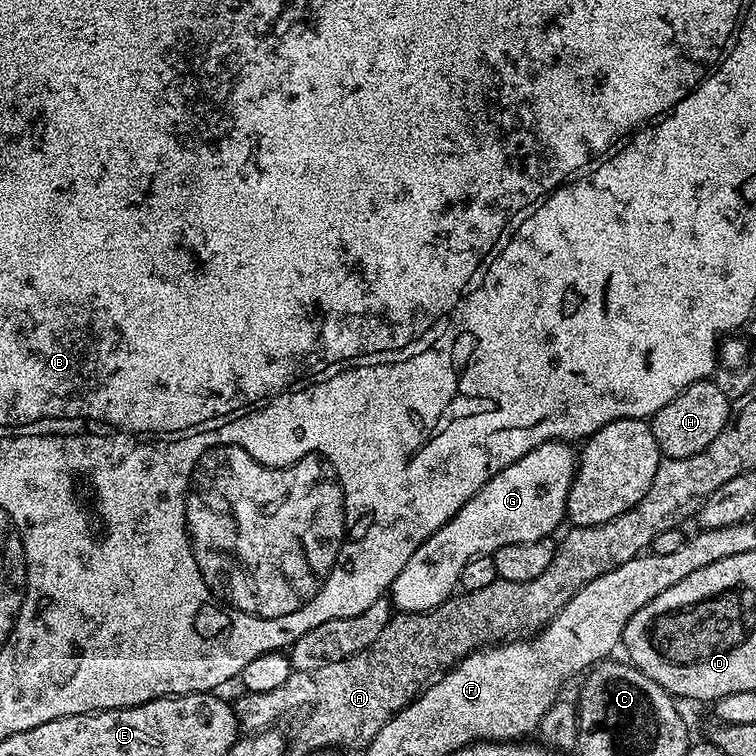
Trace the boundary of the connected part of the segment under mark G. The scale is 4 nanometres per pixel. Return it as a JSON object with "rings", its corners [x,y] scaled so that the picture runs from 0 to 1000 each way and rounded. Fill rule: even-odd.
{"rings":[[[728,582],[669,616],[669,622],[653,627],[590,696],[569,706],[569,712],[542,733],[542,743],[532,749],[516,779],[520,806],[524,810],[574,807],[604,782],[611,749],[616,749],[622,738],[649,735],[664,722],[729,710],[730,702],[749,688],[751,649],[762,630],[765,607],[757,593],[755,586]]]}

